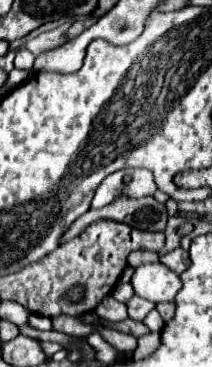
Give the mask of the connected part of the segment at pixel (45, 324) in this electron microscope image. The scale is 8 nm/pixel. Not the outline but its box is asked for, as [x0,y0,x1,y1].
[28,314,53,331]

